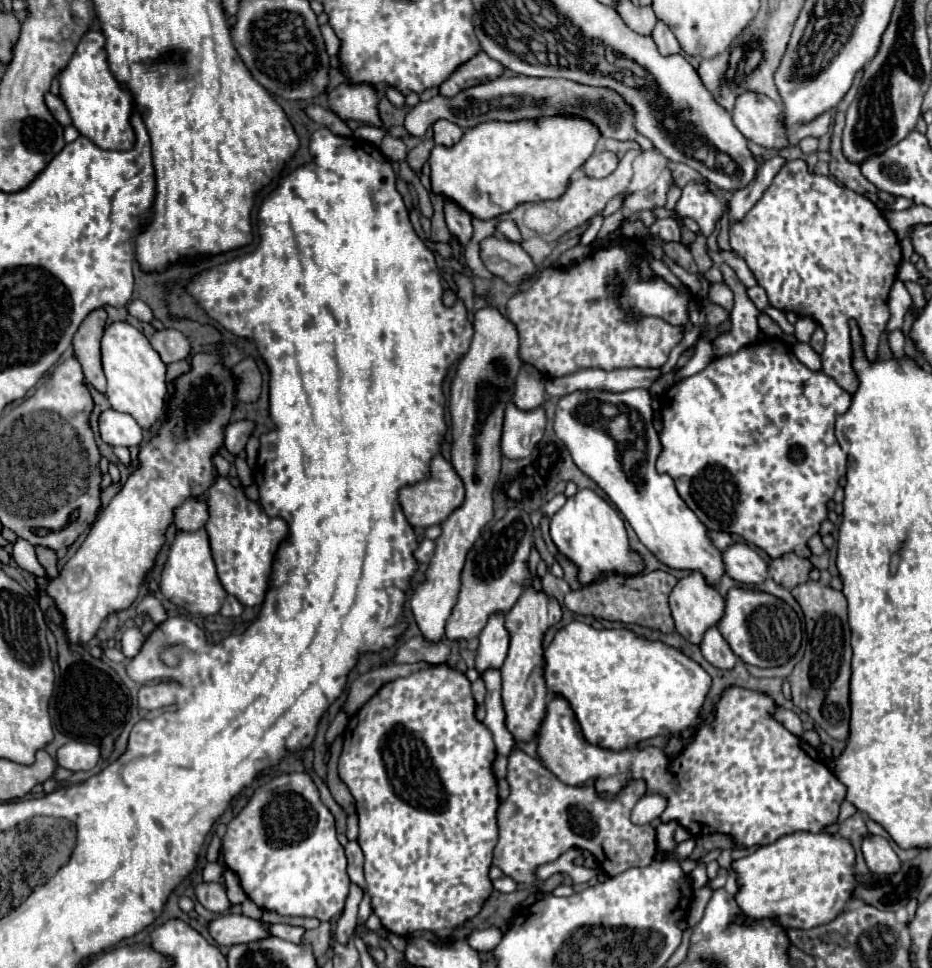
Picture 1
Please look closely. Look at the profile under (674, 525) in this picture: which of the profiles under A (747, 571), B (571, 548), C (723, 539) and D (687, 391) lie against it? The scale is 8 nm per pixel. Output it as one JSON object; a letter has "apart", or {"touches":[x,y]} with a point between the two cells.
{"A":{"touches":[723,562]},"B":{"touches":[619,512]},"C":{"touches":[713,542]},"D":{"touches":[675,486]}}

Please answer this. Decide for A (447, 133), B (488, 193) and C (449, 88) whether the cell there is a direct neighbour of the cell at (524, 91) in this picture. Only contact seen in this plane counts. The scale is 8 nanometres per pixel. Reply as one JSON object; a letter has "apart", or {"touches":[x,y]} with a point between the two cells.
{"A":{"touches":[453,121]},"B":{"touches":[537,119]},"C":{"touches":[470,87]}}

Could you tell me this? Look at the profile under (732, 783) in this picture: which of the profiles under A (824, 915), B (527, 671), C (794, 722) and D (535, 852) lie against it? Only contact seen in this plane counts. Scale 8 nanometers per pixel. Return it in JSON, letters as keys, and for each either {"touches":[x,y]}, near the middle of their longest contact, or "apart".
{"A":{"touches":[791,833]},"B":{"touches":[543,719]},"C":{"touches":[784,725]},"D":{"touches":[591,784]}}

